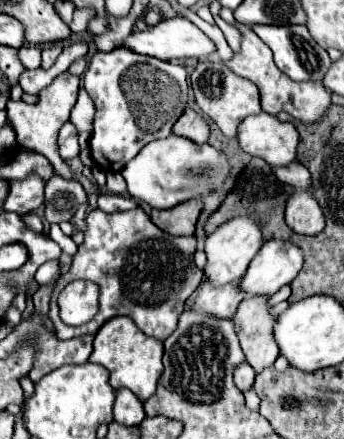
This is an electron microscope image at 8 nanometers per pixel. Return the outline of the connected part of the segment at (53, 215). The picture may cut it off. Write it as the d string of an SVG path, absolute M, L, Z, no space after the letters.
M53 176L45 184L45 220L59 224L71 220L75 210L87 200L83 186L77 180L63 180Z

